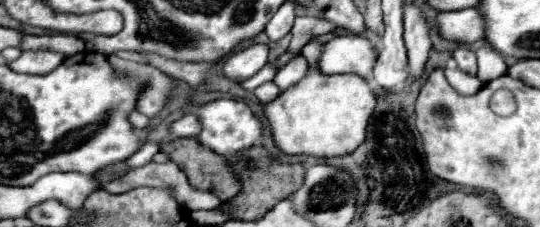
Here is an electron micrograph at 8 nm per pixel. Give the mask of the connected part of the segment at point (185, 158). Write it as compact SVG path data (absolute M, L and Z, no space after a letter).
M178 138L162 144L162 152L180 166L192 188L214 192L220 202L226 202L240 192L240 184L228 170L226 158L208 152L208 148L200 148L196 138Z

